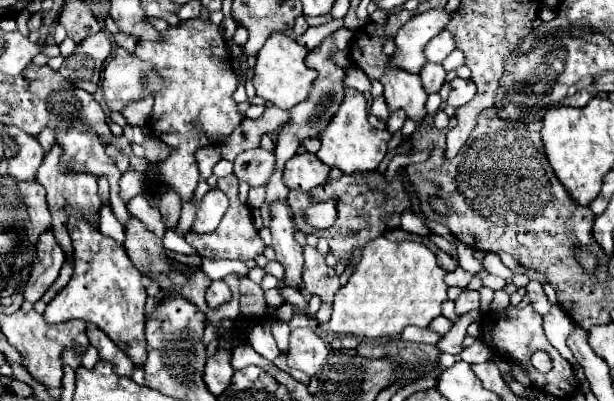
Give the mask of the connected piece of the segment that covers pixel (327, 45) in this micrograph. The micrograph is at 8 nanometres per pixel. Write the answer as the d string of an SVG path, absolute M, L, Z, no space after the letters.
M328 36L316 50L312 50L306 58L308 68L318 72L318 78L308 94L308 98L304 102L300 102L300 106L294 106L290 110L290 120L284 124L284 128L278 134L278 142L276 142L276 174L272 174L272 178L266 184L266 202L272 202L276 198L286 200L288 188L282 184L282 170L286 160L290 160L296 154L296 148L300 146L302 138L316 138L318 132L322 130L324 124L328 124L328 118L332 118L332 114L336 114L342 98L344 98L344 68L336 66L332 60L332 54L338 52L334 38Z

